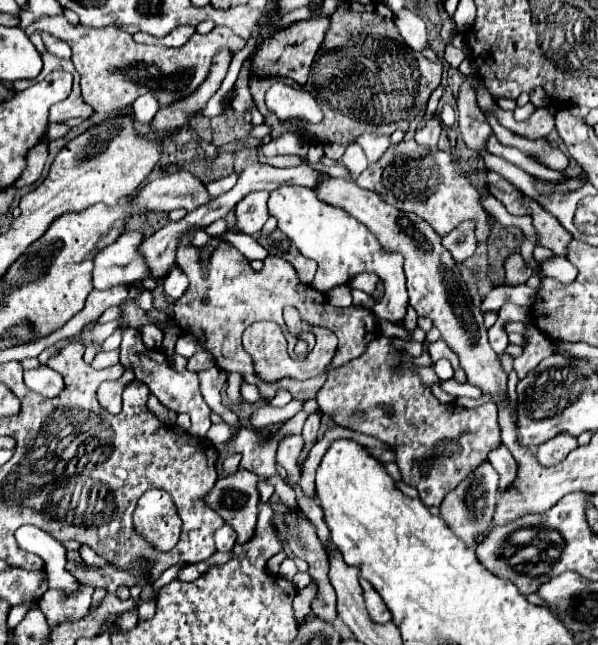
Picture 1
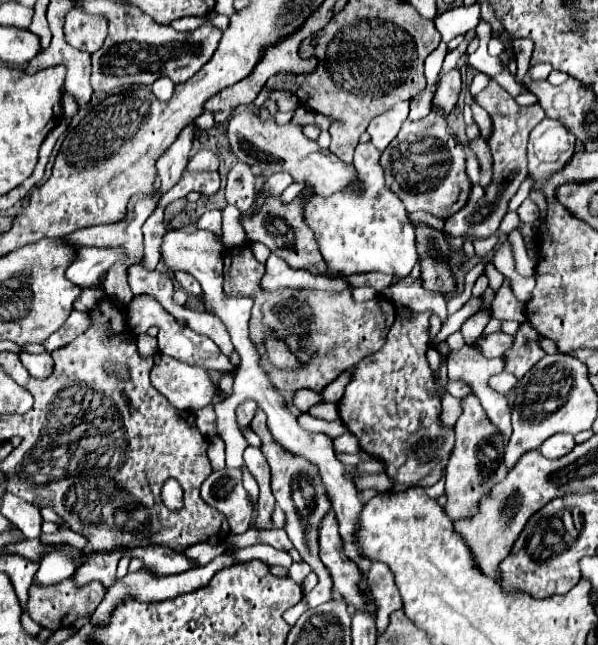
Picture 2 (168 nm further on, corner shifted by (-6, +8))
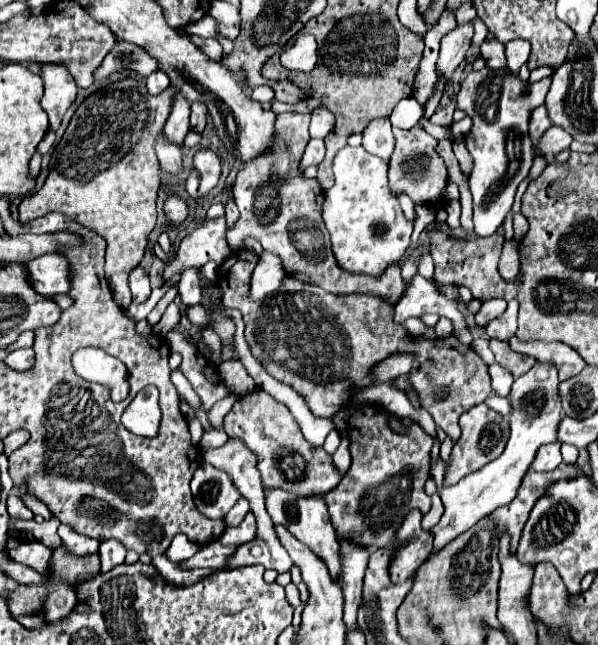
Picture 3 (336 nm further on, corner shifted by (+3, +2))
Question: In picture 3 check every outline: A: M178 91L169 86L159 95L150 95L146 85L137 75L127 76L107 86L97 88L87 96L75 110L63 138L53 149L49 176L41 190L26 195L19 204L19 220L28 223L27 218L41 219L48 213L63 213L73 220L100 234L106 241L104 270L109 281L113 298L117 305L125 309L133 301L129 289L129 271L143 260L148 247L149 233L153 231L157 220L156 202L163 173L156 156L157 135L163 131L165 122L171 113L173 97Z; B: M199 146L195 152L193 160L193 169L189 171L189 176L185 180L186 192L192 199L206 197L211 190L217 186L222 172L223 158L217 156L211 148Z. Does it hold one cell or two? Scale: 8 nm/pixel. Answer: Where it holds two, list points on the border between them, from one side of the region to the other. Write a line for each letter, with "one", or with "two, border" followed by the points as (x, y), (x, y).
A: one
B: two, border (193, 168), (199, 177), (197, 186), (198, 196)

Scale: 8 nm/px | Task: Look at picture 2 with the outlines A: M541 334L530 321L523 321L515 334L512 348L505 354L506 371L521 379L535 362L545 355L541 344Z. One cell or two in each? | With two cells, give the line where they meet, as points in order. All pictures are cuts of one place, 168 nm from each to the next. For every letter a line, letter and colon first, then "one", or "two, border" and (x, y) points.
A: one

